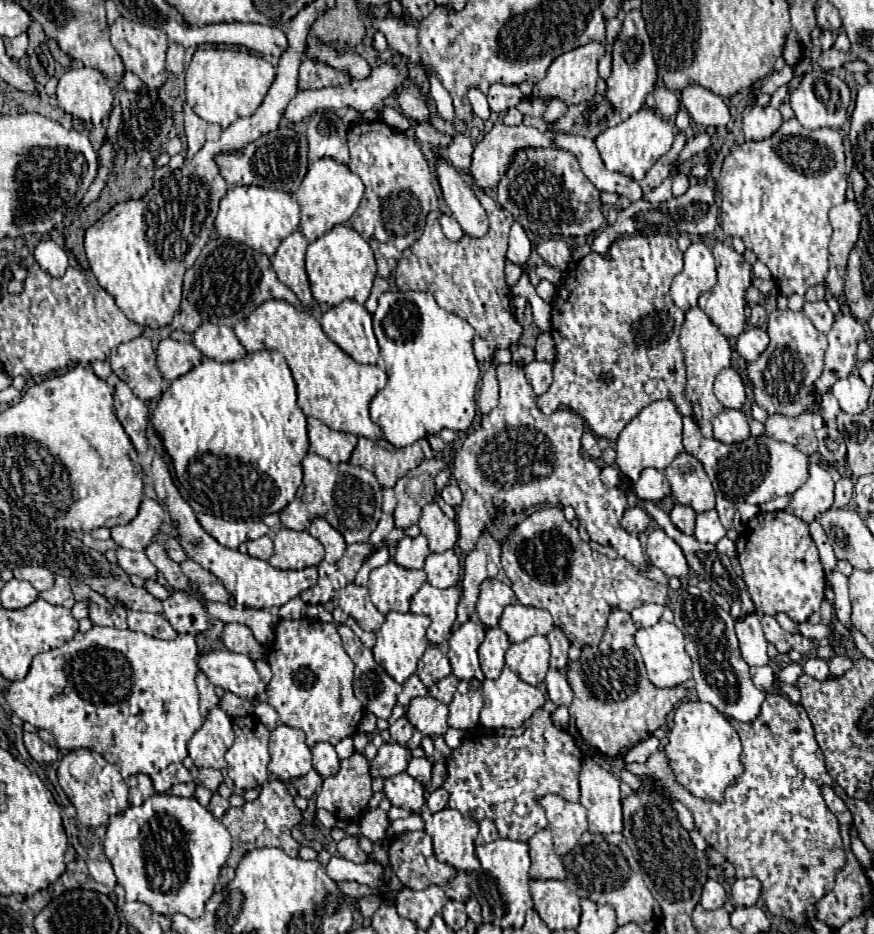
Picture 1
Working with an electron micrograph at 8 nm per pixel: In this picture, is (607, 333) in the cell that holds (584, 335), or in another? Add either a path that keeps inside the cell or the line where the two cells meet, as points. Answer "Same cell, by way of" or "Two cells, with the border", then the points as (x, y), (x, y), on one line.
Same cell, by way of (595, 336)

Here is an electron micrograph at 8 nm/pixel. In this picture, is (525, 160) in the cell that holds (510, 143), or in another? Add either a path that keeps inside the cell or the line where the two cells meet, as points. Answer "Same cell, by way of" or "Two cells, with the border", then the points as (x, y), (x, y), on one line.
Two cells, with the border (496, 188), (501, 178), (505, 176), (514, 155), (518, 151), (527, 148), (556, 147)

